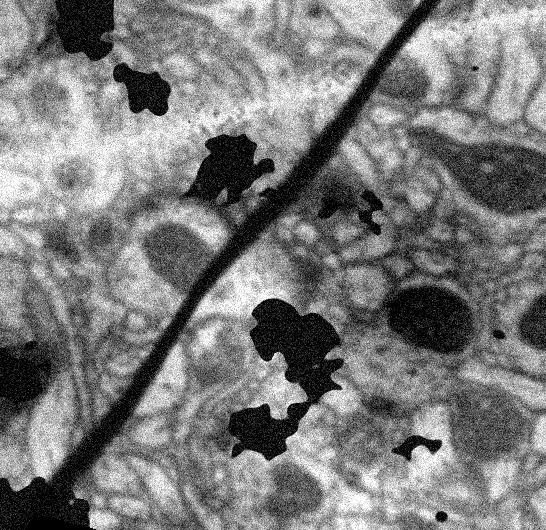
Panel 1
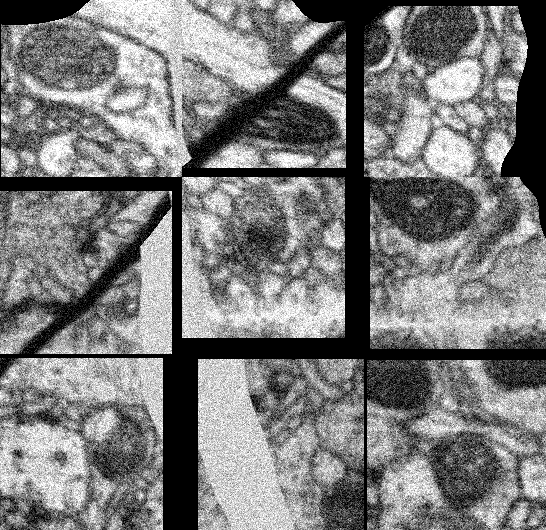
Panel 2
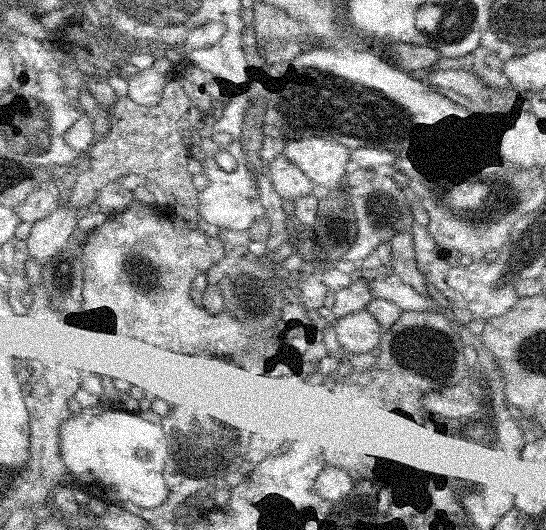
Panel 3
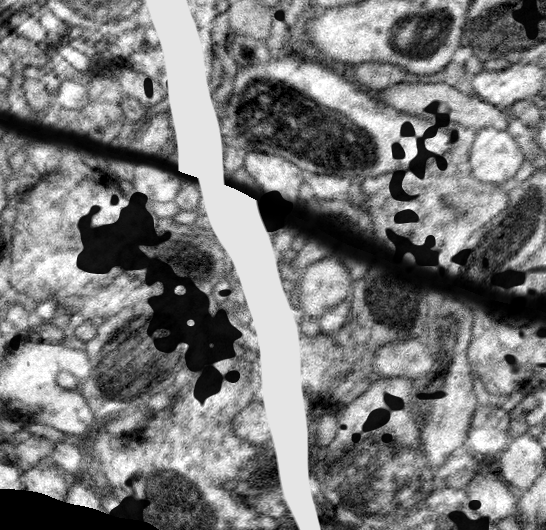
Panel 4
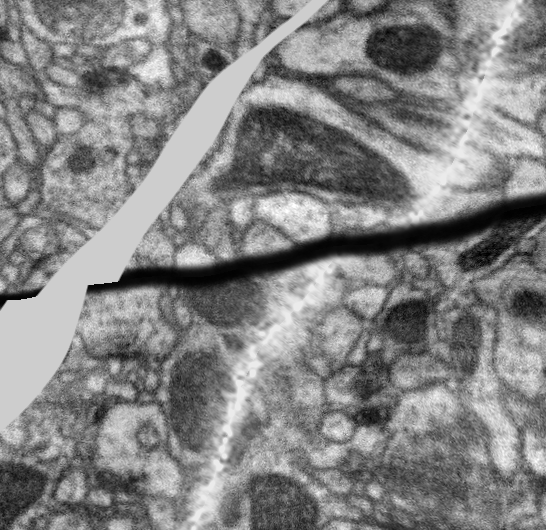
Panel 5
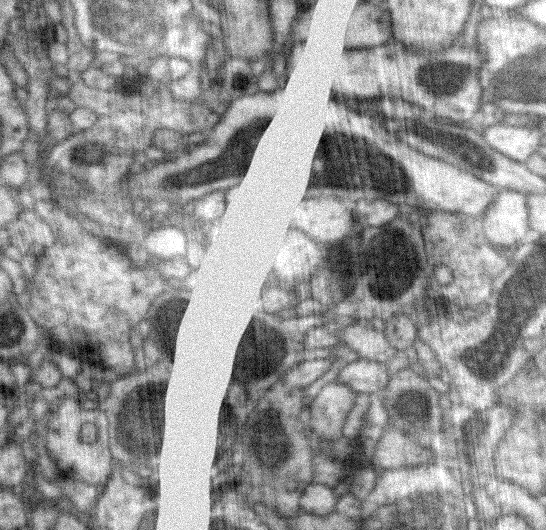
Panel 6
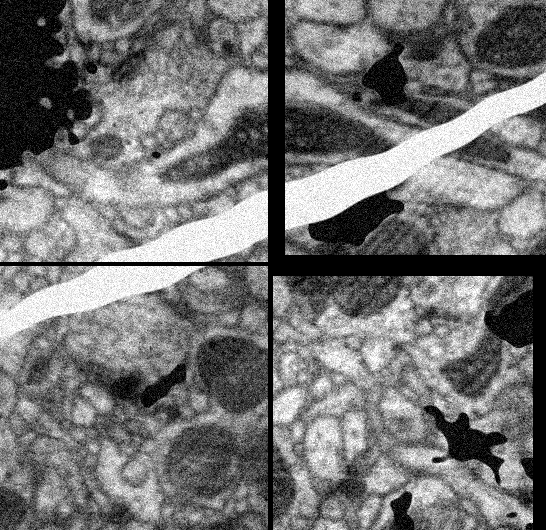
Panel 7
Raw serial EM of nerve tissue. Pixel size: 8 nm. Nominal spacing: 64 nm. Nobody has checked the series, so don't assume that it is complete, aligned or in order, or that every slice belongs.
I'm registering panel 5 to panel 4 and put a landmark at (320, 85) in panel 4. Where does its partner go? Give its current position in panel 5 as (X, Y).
(311, 99)

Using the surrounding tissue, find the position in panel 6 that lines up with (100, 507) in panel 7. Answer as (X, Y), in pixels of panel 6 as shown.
(51, 464)

